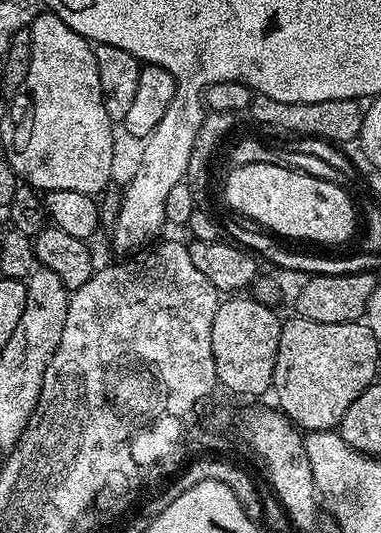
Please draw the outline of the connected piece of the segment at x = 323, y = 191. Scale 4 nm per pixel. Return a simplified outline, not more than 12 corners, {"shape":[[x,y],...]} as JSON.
{"shape":[[248,163],[226,201],[279,238],[342,245],[356,233],[343,186]]}

